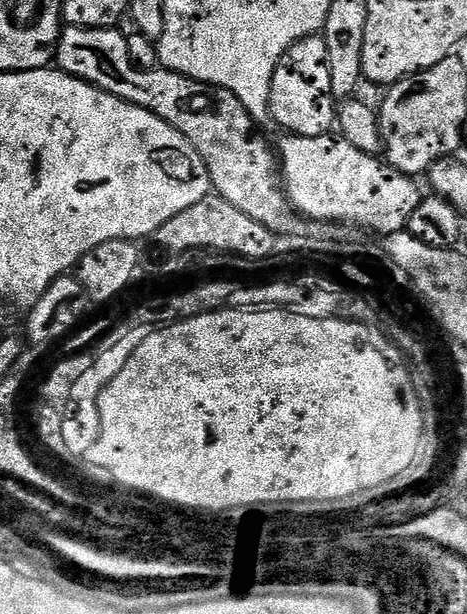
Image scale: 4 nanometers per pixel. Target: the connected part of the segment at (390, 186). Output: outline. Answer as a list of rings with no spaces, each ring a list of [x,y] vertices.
[[[333,133],[324,136],[286,134],[279,140],[278,146],[276,142],[276,157],[280,163],[280,177],[286,198],[303,219],[309,214],[315,214],[321,218],[331,219],[335,224],[351,222],[354,226],[375,230],[378,236],[398,236],[407,229],[409,218],[424,199],[423,192],[418,191],[418,186],[414,183],[417,181],[411,175],[400,172],[381,157],[360,152],[360,148],[352,148],[348,140]]]

